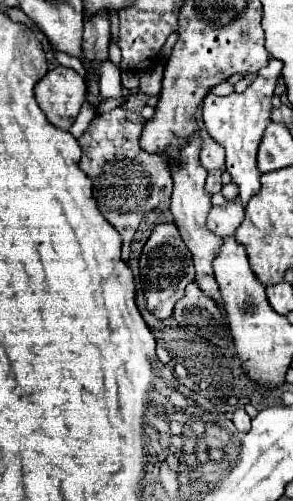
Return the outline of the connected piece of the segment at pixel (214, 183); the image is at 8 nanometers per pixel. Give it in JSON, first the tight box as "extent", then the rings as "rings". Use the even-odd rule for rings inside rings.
{"extent":[205,170,221,194],"rings":[[[213,170],[213,172],[209,172],[209,176],[207,176],[207,184],[205,184],[205,190],[207,190],[207,194],[217,194],[219,190],[221,190],[221,170],[217,172],[217,170]]]}

